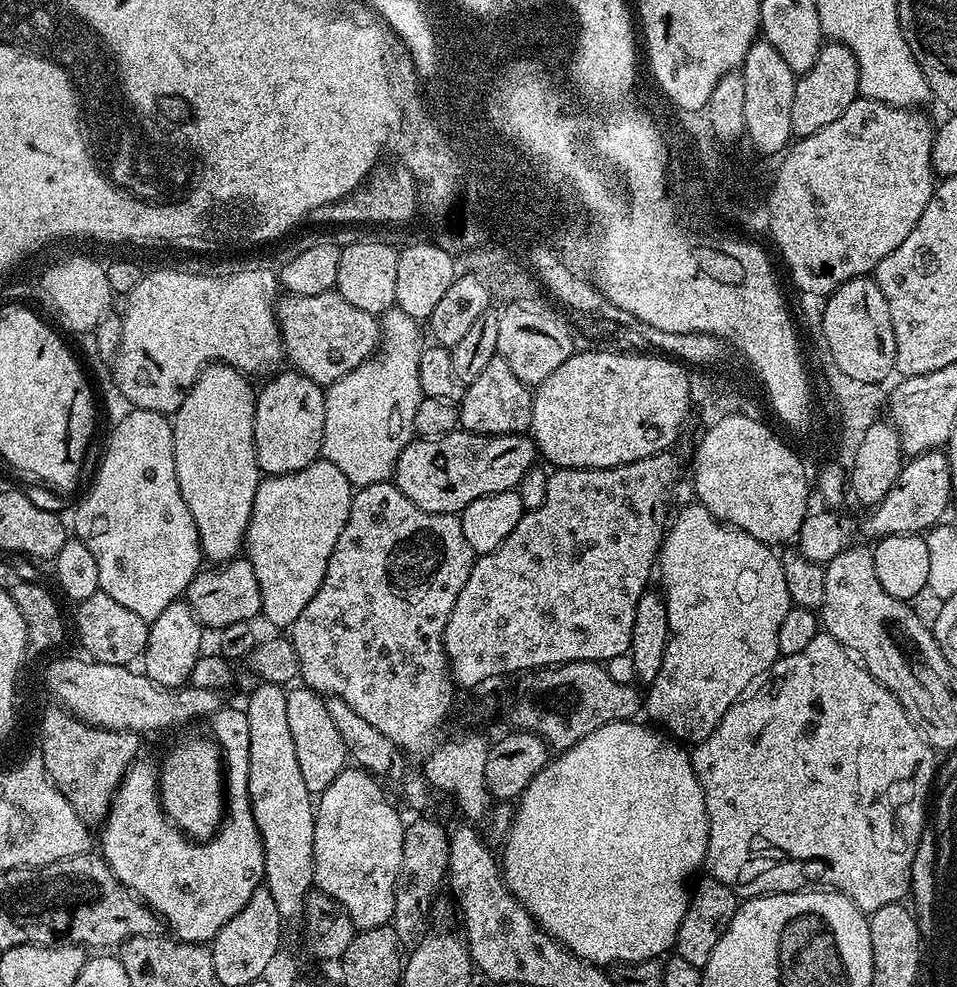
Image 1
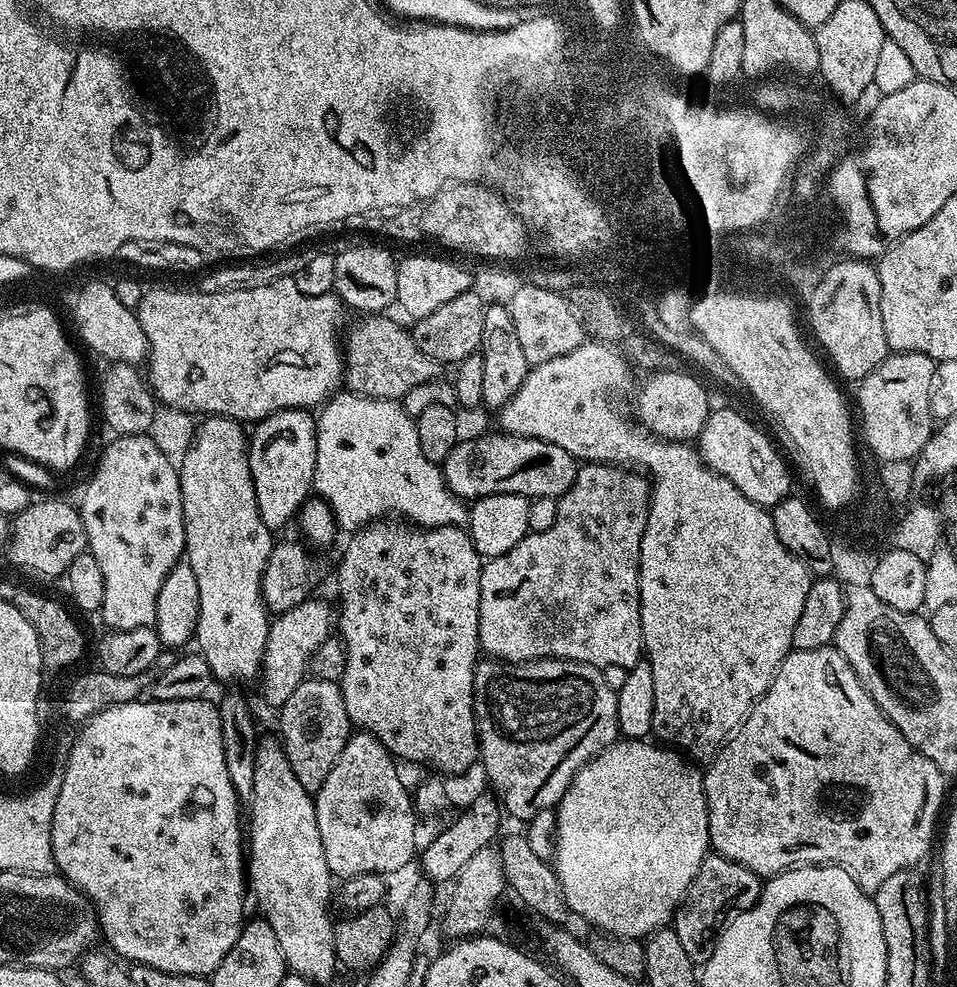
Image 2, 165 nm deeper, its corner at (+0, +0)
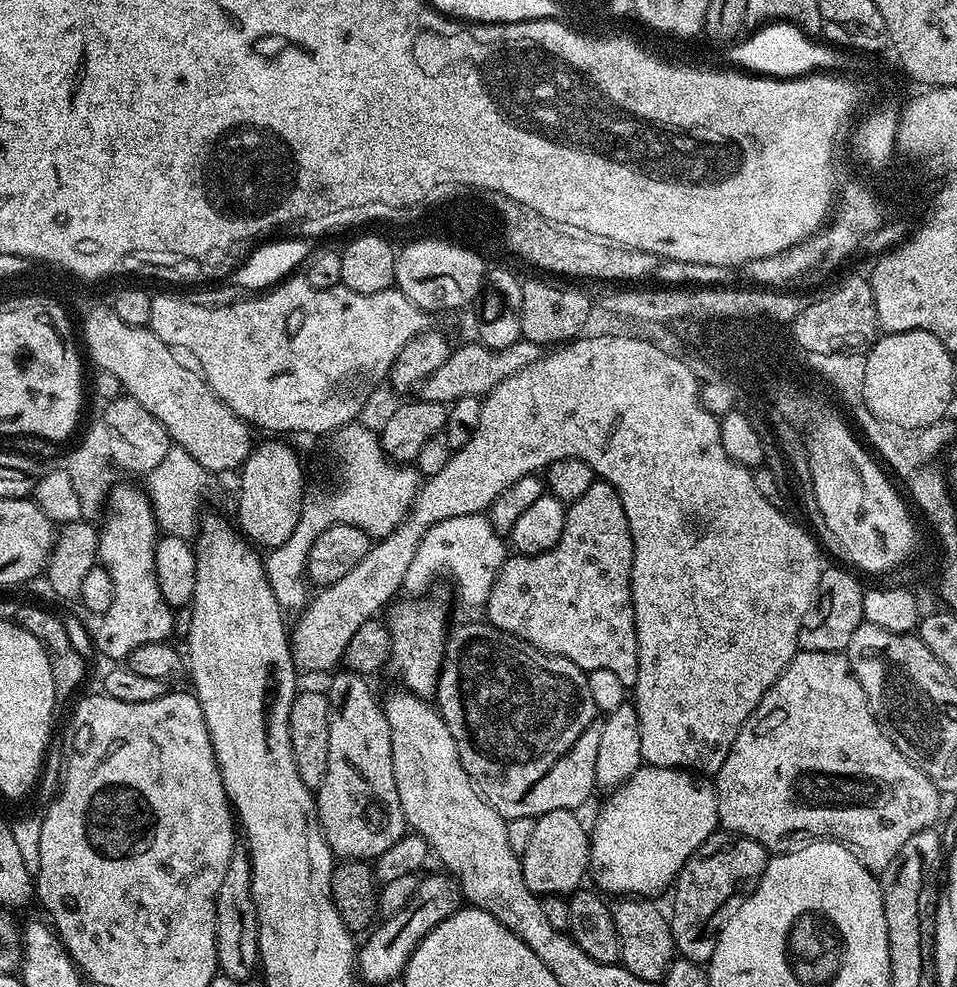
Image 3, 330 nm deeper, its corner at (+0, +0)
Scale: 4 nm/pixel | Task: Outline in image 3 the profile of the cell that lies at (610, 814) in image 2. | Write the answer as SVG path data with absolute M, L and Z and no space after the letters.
M642 766L637 770L625 784L621 784L619 788L611 789L608 801L604 804L604 809L596 816L596 825L591 825L590 828L590 864L593 869L600 868L596 872L595 887L601 893L609 894L613 892L613 897L616 898L648 898L653 894L651 892L660 892L664 887L671 885L679 876L680 871L684 869L684 863L695 854L698 846L705 844L709 838L717 831L720 819L718 818L718 802L716 801L716 789L711 783L708 784L703 775L693 774L687 770L679 768L654 768L651 766Z

